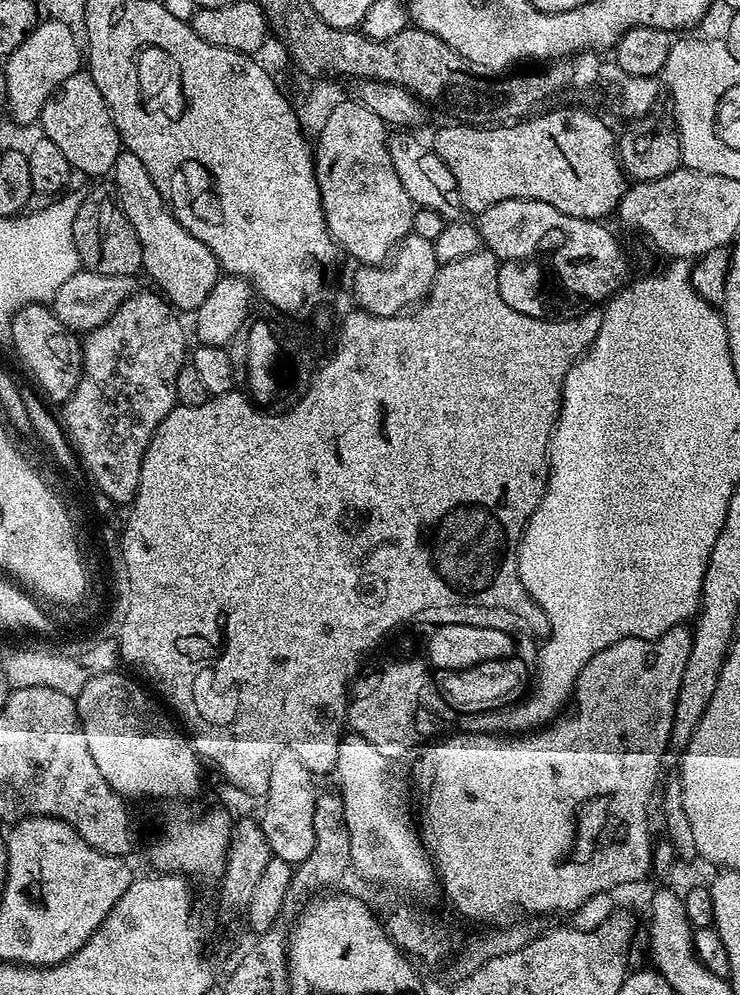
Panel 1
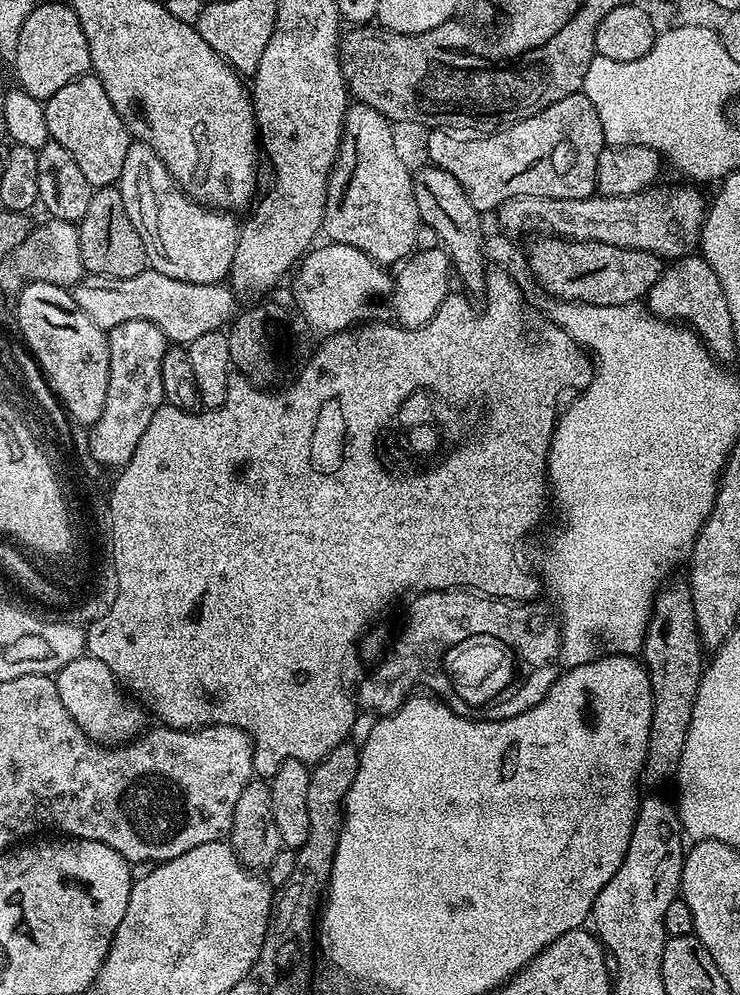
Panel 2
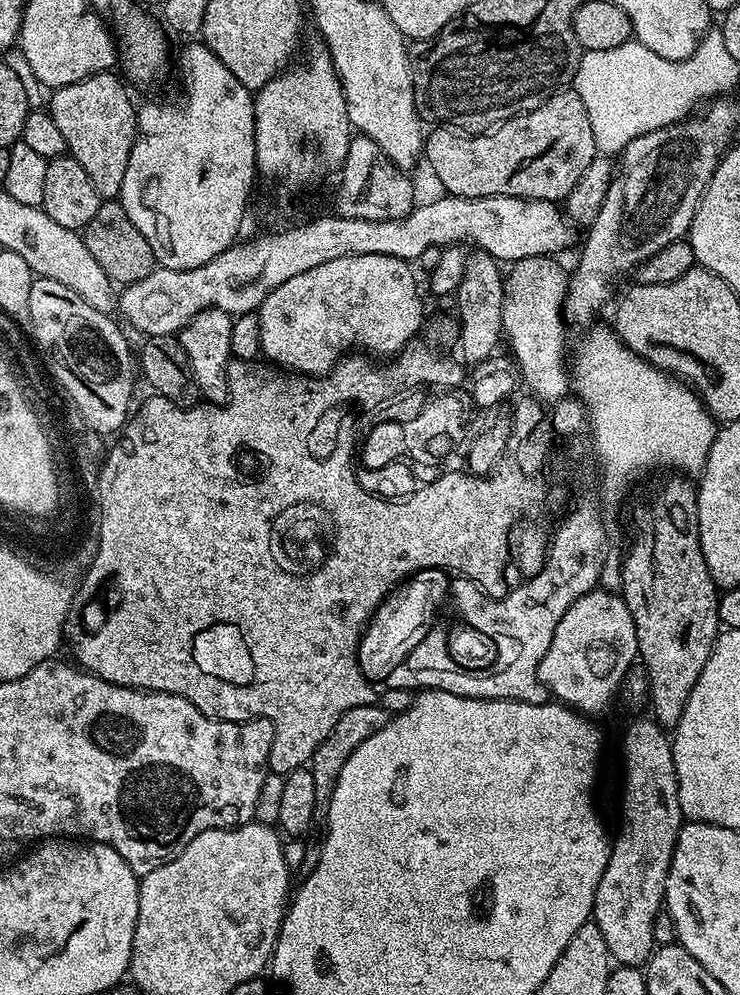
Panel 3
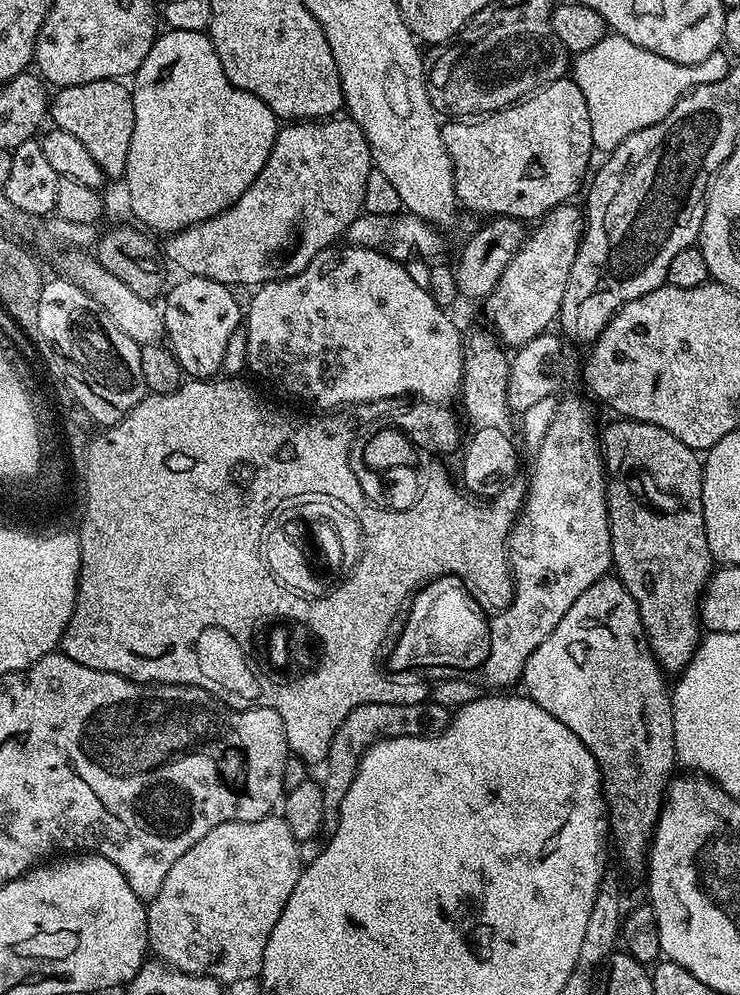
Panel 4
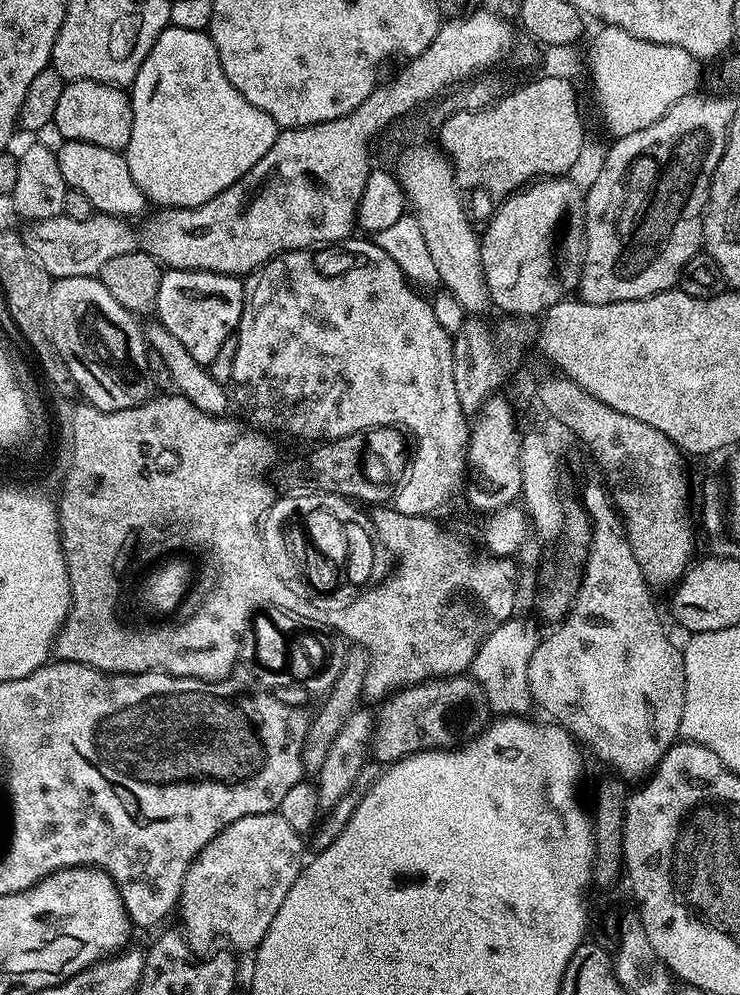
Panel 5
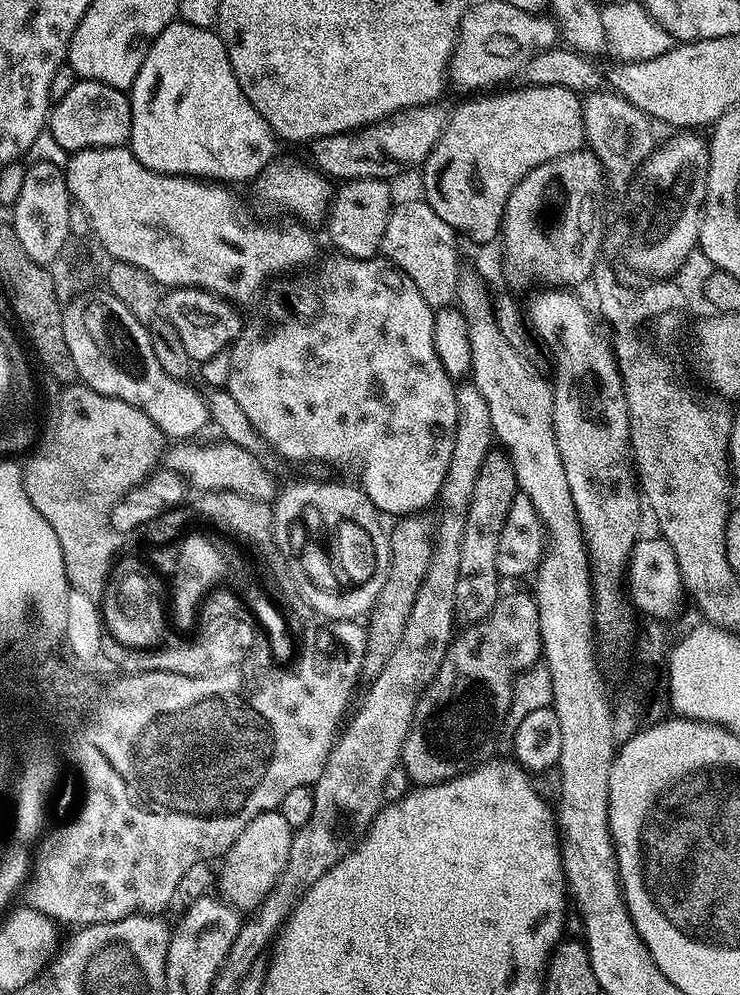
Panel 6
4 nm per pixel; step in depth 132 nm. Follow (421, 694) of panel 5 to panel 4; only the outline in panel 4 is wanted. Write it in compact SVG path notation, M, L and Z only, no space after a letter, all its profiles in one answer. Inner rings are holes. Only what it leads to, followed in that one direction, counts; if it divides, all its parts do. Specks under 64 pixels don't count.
M370 702L350 710L338 726L334 738L330 742L326 769L328 773L322 776L324 786L324 802L329 809L339 809L342 798L346 798L346 790L350 790L350 782L354 782L354 774L360 765L360 759L366 750L379 740L393 740L407 736L430 736L441 732L450 719L449 709L434 703L422 704L387 704L386 702Z

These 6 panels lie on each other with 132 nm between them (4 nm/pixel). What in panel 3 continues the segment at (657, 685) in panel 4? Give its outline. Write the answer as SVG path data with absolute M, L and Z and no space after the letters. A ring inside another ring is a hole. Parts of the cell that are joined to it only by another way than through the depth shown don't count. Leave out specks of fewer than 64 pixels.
M593 590L578 598L578 602L574 602L574 606L562 614L562 622L558 622L558 630L554 630L554 642L550 642L550 650L546 650L546 658L542 658L538 666L538 674L540 681L559 703L578 712L593 714L604 712L611 706L616 691L621 691L625 676L637 660L638 638L634 630L634 618L630 618L623 595L612 590ZM636 720L628 728L628 737L620 748L620 760L624 763L624 781L620 784L620 833L617 836L615 833L612 840L612 853L608 859L606 874L602 874L602 882L598 882L598 890L594 894L592 920L598 926L598 930L602 930L602 938L606 938L609 957L617 965L644 966L654 951L652 927L655 916L662 910L664 879L682 827L672 741L655 720Z

